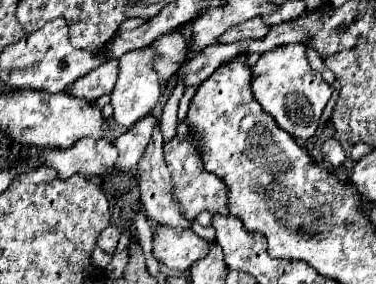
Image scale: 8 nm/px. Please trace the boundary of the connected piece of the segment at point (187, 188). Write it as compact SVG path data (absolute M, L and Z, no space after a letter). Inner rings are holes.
M173 138L171 142L167 142L165 144L165 162L173 176L173 198L179 202L181 212L187 220L195 220L197 214L203 210L229 214L229 210L227 210L229 198L227 198L225 184L217 176L203 170L201 156L199 156L197 148L193 148L193 138L185 138L185 140Z

